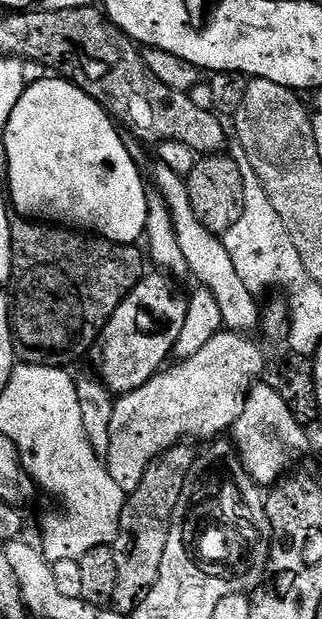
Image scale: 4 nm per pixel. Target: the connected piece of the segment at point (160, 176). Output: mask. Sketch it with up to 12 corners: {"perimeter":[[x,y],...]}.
{"perimeter":[[156,167],[190,277],[213,292],[224,327],[261,326],[222,237],[193,212],[185,178]]}

